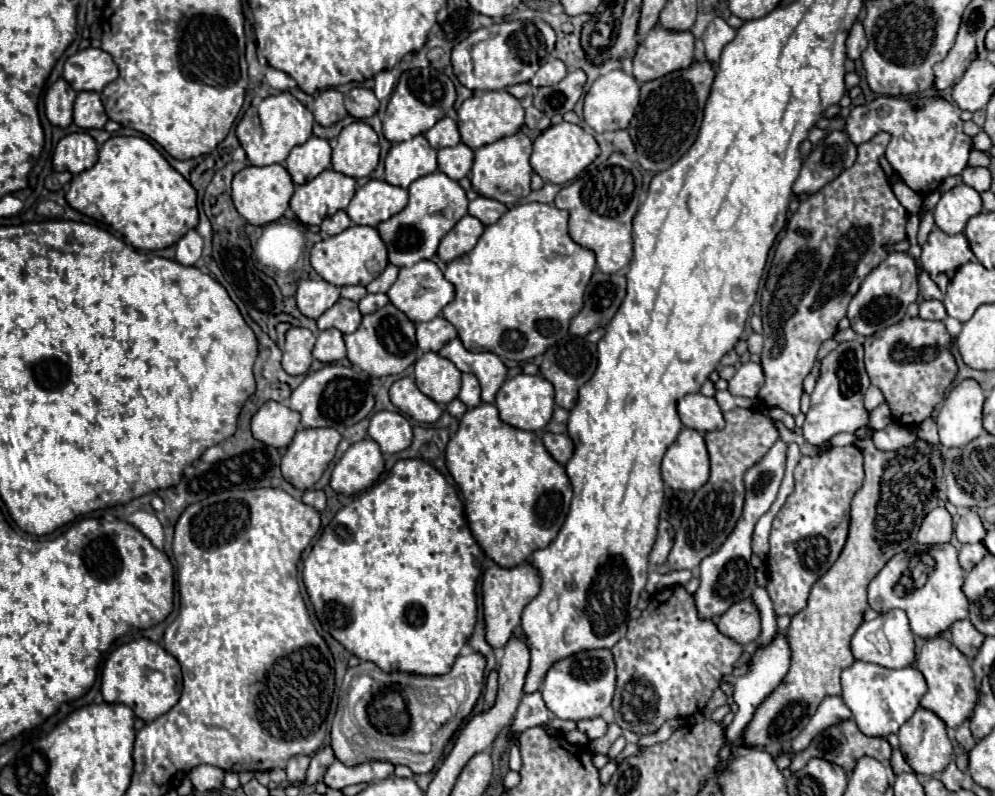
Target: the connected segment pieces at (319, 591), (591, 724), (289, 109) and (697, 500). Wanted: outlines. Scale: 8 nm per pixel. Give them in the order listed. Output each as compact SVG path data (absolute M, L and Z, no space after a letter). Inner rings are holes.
M410 458L410 460L398 460L382 482L374 484L370 490L356 496L348 506L344 506L332 518L332 522L324 528L320 540L314 544L312 552L304 560L302 576L304 576L304 584L308 590L308 596L314 604L318 620L322 624L326 624L330 634L356 658L374 662L384 672L408 672L408 674L422 674L422 676L438 676L438 674L446 674L452 668L452 664L458 656L458 650L466 644L466 640L472 634L472 628L476 624L476 614L478 614L476 582L480 576L480 560L482 560L482 550L476 544L474 536L470 534L470 528L464 518L462 500L460 500L456 488L452 484L448 484L448 480L426 460Z
M604 718L582 720L582 722L578 722L578 730L584 732L590 740L594 740L594 738L600 738L600 736L606 734L606 730L608 730L608 722L606 722Z
M280 92L276 96L268 96L264 98L258 106L256 106L256 124L254 120L250 120L246 114L242 116L242 120L236 126L236 136L240 140L240 146L244 148L248 162L252 166L270 166L270 164L284 164L284 160L288 158L290 150L294 146L304 144L310 136L314 126L314 116L312 112L300 104L290 92Z
M736 408L730 412L724 412L726 426L722 430L714 432L704 432L706 448L710 454L710 478L708 482L696 490L680 528L676 530L676 540L674 548L668 556L668 562L672 570L694 570L698 568L700 560L726 540L728 532L732 532L736 520L740 518L742 504L744 504L744 482L742 476L744 472L764 456L772 444L778 440L776 428L770 424L768 418L764 418L758 410L750 408Z

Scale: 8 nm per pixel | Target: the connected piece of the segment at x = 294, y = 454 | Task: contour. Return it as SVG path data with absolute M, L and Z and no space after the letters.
M334 428L298 430L282 456L282 476L298 490L310 490L332 462L342 436Z

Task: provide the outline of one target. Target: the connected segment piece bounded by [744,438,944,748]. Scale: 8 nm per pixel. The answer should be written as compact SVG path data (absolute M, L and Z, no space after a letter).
M872 438L856 440L856 446L864 454L866 478L850 504L846 546L836 564L832 564L832 568L814 584L806 608L792 616L792 624L786 630L792 648L790 672L756 710L744 736L748 746L784 746L804 730L806 724L800 722L810 722L826 696L840 694L840 674L854 664L850 638L862 624L862 616L868 608L866 588L870 580L894 554L908 550L916 542L924 516L938 506L934 482L936 468L944 466L940 446L936 452L932 444L916 440L910 448L882 452L872 444Z

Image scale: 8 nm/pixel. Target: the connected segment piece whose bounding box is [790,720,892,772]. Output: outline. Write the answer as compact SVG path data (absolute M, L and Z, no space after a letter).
M844 720L844 722L840 722L840 724L836 724L836 726L828 728L828 730L824 730L820 736L816 736L816 740L812 740L812 744L810 744L806 750L796 752L796 754L792 756L792 762L790 762L790 772L798 772L798 770L804 768L804 764L806 764L808 760L812 760L812 758L828 760L828 762L832 762L832 764L842 766L846 772L852 772L856 760L862 758L862 756L872 756L872 758L876 758L876 760L880 760L880 762L886 762L886 760L890 758L890 754L892 754L892 748L890 748L890 744L886 742L886 738L864 736L864 734L858 730L858 726L856 726L854 720Z

